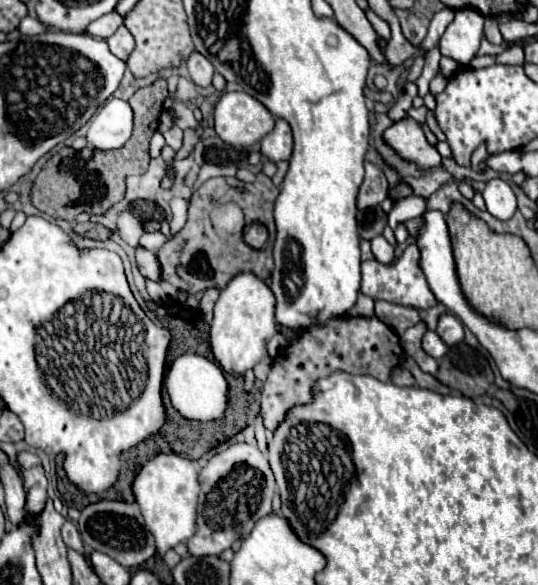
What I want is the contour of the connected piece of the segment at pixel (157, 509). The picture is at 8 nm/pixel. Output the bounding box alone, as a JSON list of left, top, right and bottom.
[132,454,200,554]

